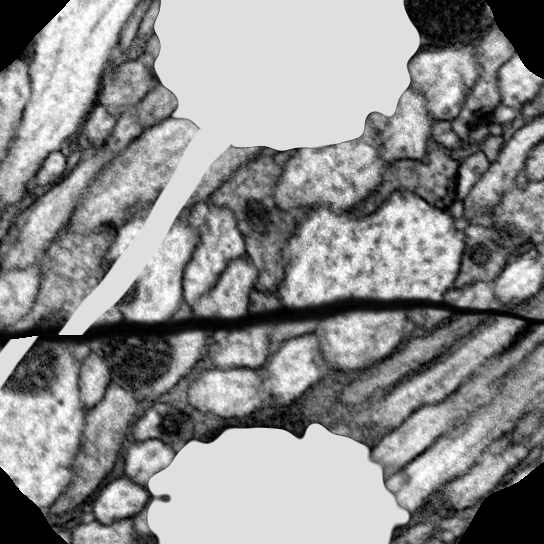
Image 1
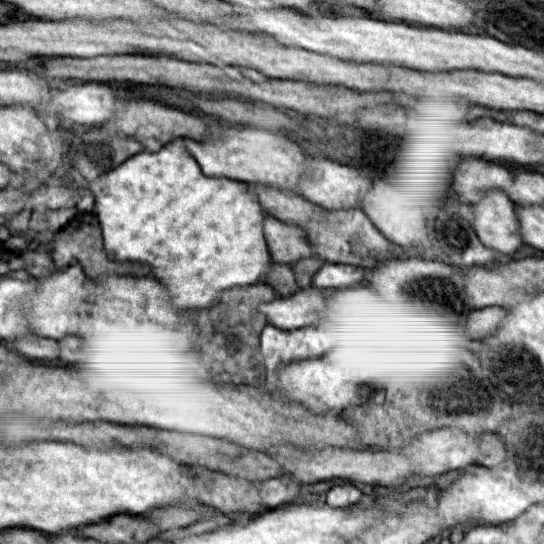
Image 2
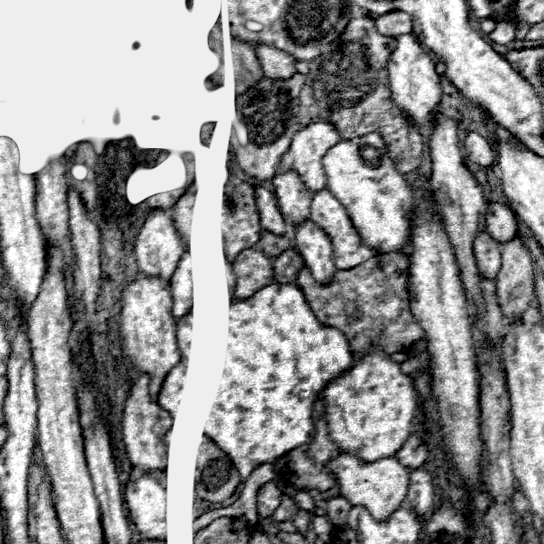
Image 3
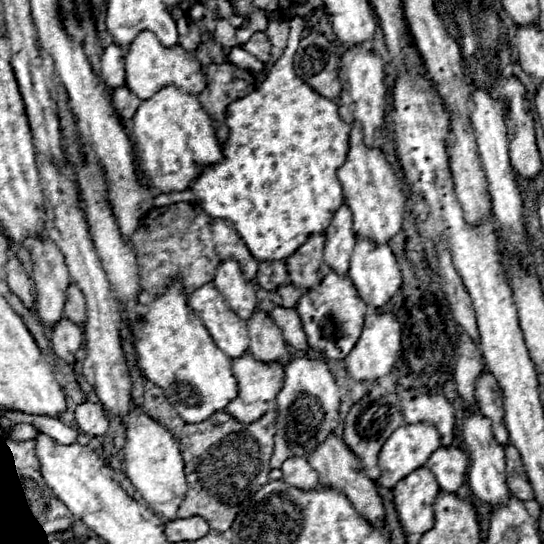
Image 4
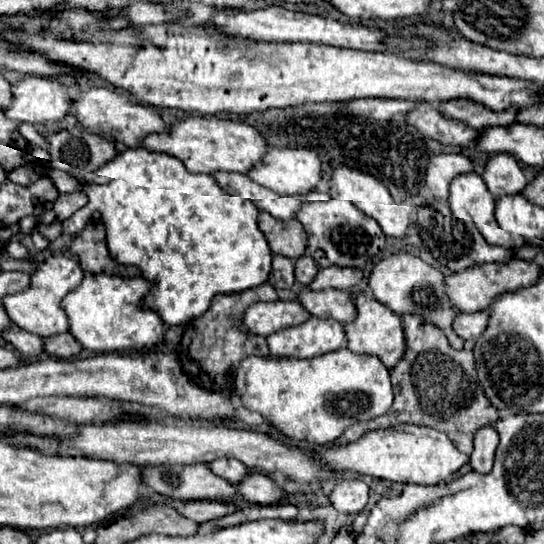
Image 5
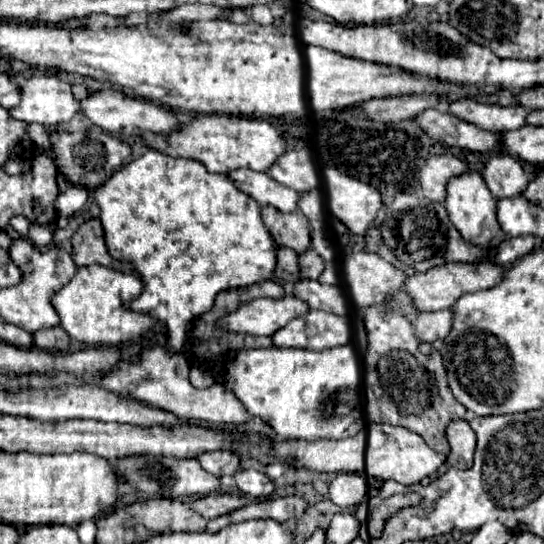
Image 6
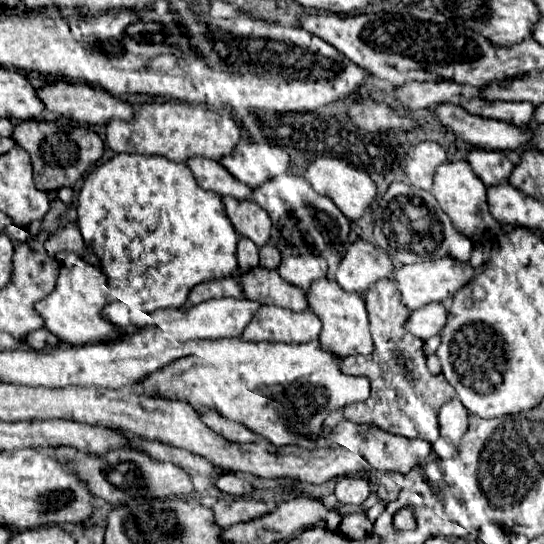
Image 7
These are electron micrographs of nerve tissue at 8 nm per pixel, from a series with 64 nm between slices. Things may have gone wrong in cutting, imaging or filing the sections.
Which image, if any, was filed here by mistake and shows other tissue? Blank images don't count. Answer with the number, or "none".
none

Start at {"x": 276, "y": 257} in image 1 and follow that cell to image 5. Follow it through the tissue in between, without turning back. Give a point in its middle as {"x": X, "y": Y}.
{"x": 212, "y": 346}

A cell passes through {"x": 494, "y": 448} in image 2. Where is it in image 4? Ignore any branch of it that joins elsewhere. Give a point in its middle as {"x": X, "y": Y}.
{"x": 193, "y": 527}

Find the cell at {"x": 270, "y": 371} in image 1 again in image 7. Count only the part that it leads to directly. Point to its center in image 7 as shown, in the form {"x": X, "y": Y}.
{"x": 252, "y": 164}

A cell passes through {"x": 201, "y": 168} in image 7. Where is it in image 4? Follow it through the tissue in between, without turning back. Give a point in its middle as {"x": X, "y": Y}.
{"x": 340, "y": 236}

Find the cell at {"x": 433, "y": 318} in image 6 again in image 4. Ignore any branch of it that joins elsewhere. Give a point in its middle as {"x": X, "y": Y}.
{"x": 297, "y": 472}

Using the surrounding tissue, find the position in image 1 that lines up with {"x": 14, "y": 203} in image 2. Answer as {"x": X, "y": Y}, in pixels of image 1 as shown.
{"x": 508, "y": 158}

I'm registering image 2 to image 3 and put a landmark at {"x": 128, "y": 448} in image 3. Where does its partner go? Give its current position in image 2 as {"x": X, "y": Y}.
{"x": 133, "y": 100}

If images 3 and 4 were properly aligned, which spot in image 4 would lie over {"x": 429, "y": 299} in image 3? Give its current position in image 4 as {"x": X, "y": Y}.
{"x": 130, "y": 265}

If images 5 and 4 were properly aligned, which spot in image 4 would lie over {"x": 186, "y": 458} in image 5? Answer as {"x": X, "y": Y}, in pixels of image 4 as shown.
{"x": 66, "y": 250}

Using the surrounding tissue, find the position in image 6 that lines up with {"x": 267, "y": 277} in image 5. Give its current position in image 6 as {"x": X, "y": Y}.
{"x": 275, "y": 272}

